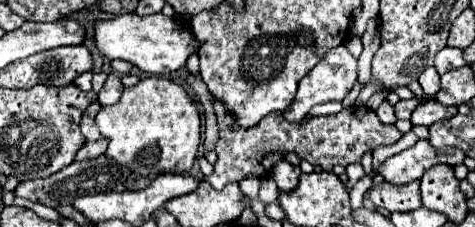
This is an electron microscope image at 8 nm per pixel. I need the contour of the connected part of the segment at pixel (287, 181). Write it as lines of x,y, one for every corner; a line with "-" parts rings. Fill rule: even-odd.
285,160
271,170
271,178
277,182
279,192
293,192
299,184
299,176
301,176
299,166
291,166

